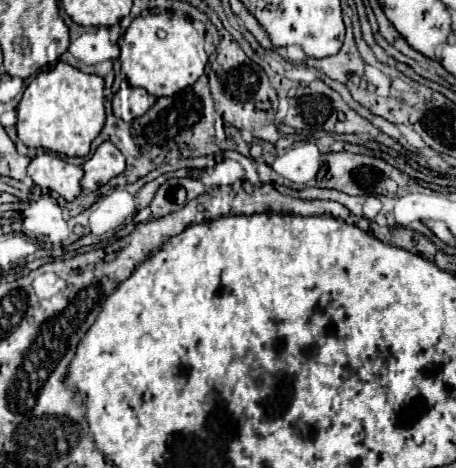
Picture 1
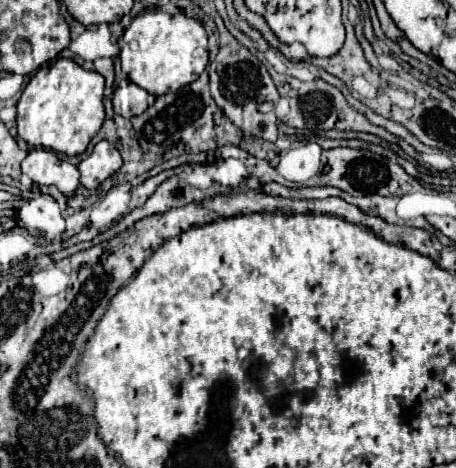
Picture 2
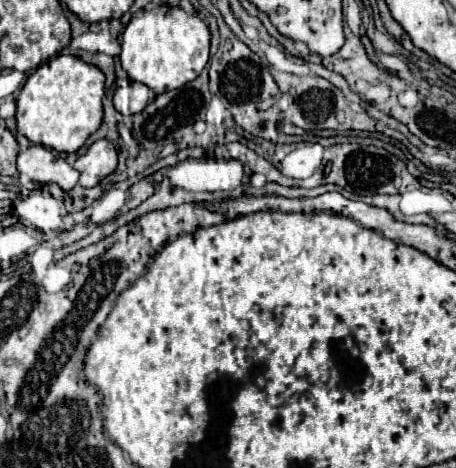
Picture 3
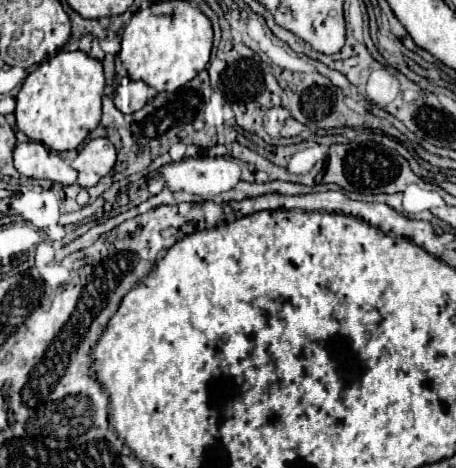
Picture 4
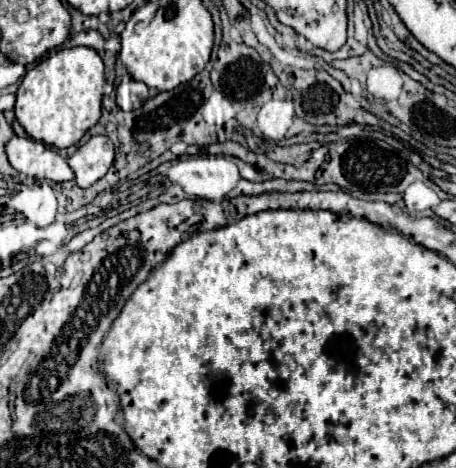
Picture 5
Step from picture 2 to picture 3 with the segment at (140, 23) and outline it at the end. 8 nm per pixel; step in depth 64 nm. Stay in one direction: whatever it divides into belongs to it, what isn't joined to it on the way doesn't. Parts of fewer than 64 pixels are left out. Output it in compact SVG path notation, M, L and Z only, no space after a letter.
M154 8L138 12L122 34L122 68L136 82L146 84L156 94L176 90L192 82L208 64L210 30L194 14L188 16L182 8Z

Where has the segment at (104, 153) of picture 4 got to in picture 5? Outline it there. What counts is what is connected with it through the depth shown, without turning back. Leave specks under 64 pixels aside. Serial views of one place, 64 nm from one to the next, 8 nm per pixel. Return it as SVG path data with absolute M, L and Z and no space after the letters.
M92 136L82 144L72 158L68 158L70 168L76 174L76 184L80 188L90 188L100 180L114 162L114 144L108 136Z

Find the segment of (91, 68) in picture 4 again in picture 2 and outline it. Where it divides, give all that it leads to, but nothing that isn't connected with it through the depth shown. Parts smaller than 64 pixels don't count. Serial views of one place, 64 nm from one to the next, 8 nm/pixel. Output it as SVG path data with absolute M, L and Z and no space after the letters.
M68 58L44 64L24 88L18 100L18 136L30 144L58 154L78 156L86 152L94 134L104 122L104 78L88 72Z

